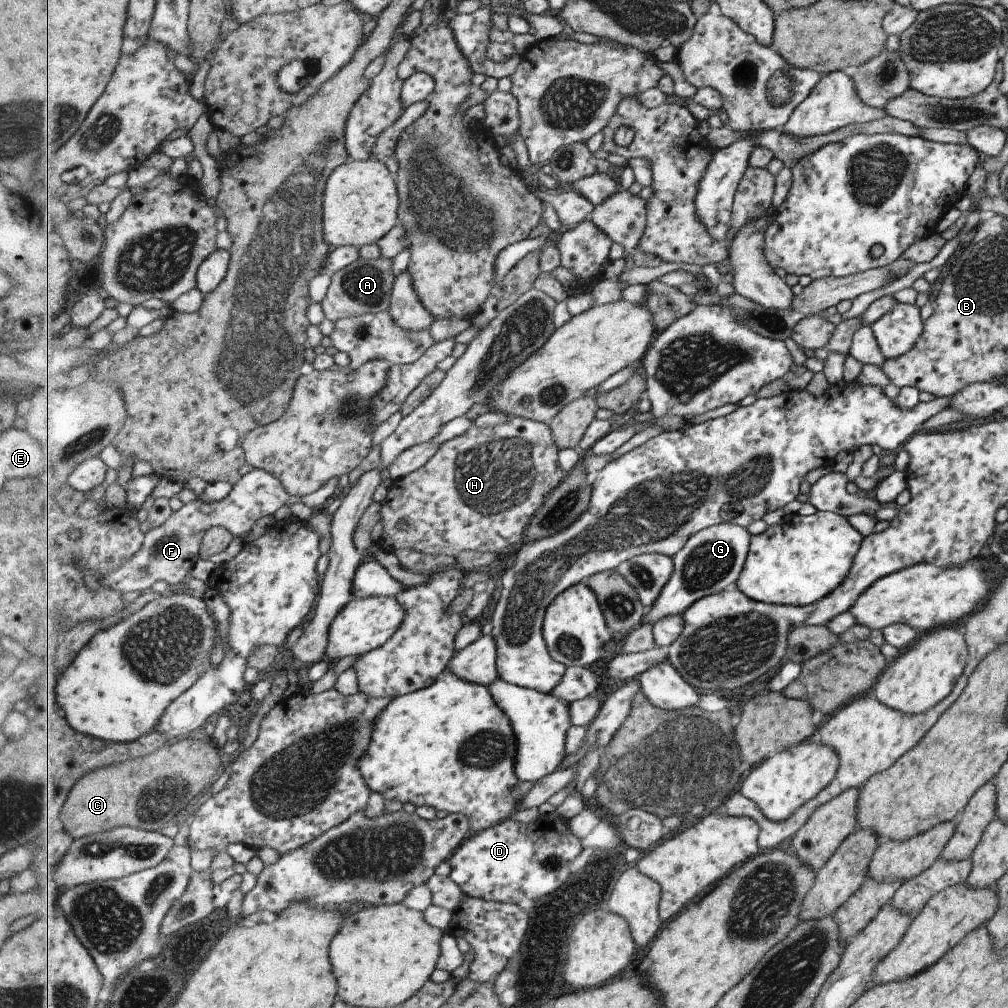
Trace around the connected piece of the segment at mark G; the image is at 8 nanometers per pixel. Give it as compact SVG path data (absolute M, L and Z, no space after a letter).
M735 523L713 525L692 536L689 542L671 557L675 571L660 592L660 598L647 610L643 623L654 626L668 616L681 615L703 597L723 592L731 584L736 584L749 556L751 541L752 534L749 530Z

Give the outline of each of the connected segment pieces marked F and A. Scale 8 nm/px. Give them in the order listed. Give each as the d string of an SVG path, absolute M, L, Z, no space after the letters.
M253 469L243 475L231 490L231 494L219 502L196 501L184 504L183 508L174 511L159 527L146 533L141 550L121 569L105 577L99 584L103 587L115 589L117 593L143 592L149 590L157 580L164 580L170 585L179 584L189 578L189 572L195 568L199 560L200 550L205 533L213 527L225 527L231 534L241 538L243 534L250 534L256 530L259 518L267 514L275 514L281 506L303 503L309 508L320 509L327 500L335 497L339 489L339 477L328 480L318 491L308 495L295 496L286 490L279 480L271 478L269 471Z
M361 257L332 275L327 294L321 302L326 318L336 323L338 320L355 315L377 314L389 310L396 281L393 265L394 260L387 257L372 261Z

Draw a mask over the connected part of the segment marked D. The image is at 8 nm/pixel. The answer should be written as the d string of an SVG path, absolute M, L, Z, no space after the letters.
M507 819L505 822L493 828L488 828L476 835L469 836L460 847L447 860L450 865L451 878L464 890L466 895L483 898L486 901L517 905L527 900L537 900L541 896L547 896L555 890L559 890L569 876L569 864L581 854L581 842L567 830L567 822L563 834L559 834L559 824L539 828L533 833L529 831L528 823L513 822Z

